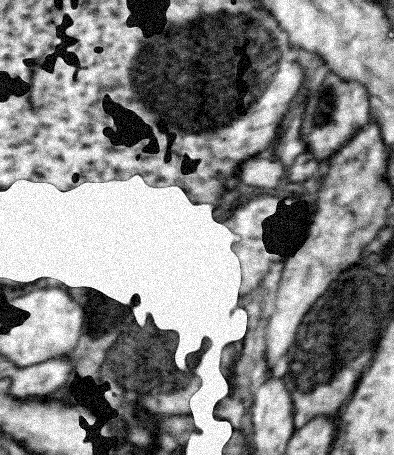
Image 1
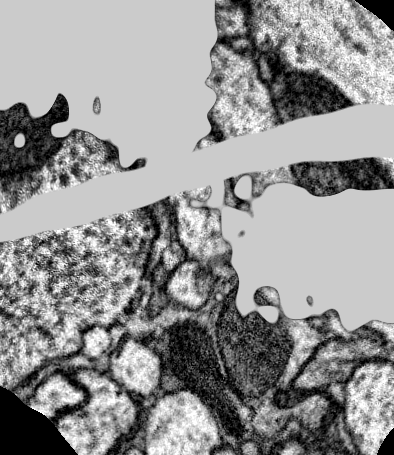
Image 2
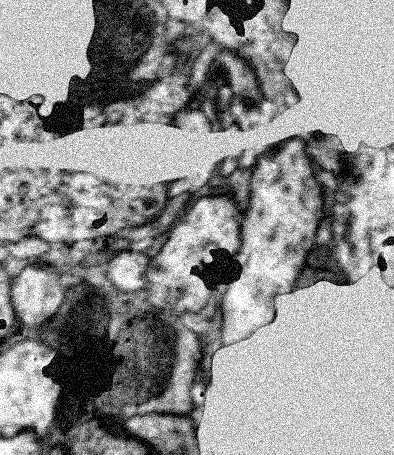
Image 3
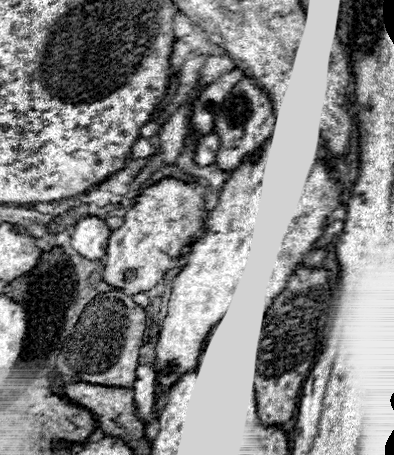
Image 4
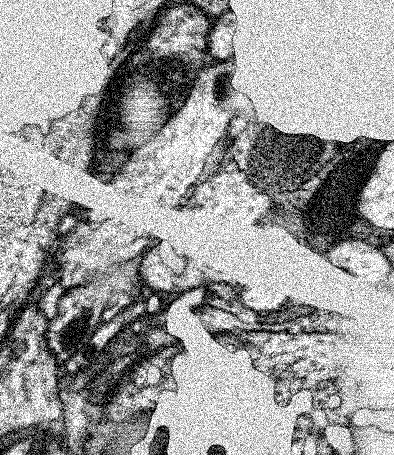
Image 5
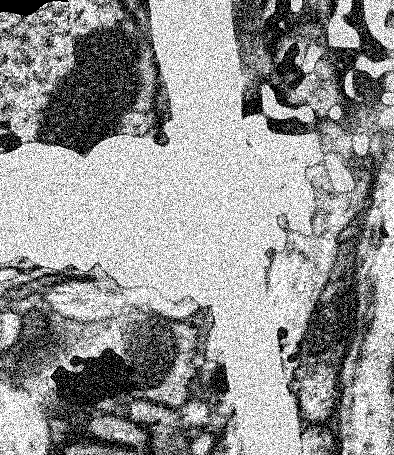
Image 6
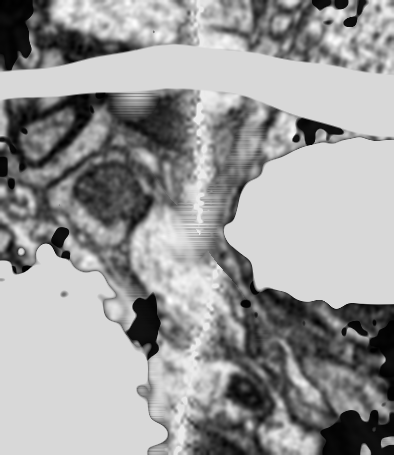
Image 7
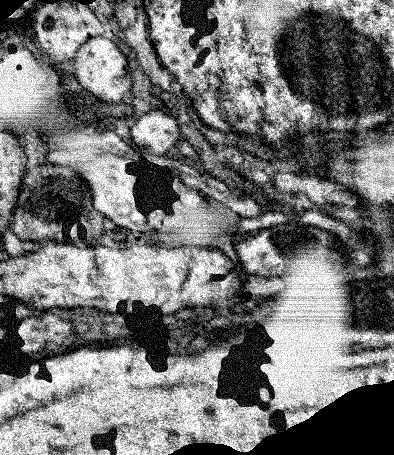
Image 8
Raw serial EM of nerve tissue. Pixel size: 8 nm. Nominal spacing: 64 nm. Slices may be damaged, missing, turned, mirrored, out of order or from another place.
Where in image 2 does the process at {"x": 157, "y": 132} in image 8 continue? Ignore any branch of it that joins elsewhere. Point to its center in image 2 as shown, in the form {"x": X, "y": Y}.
{"x": 184, "y": 287}

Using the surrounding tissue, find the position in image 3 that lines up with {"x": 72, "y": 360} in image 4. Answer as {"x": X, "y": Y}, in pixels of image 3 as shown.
{"x": 115, "y": 396}

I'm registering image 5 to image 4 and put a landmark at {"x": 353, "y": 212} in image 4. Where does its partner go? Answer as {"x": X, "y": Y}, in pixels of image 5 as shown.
{"x": 45, "y": 232}

